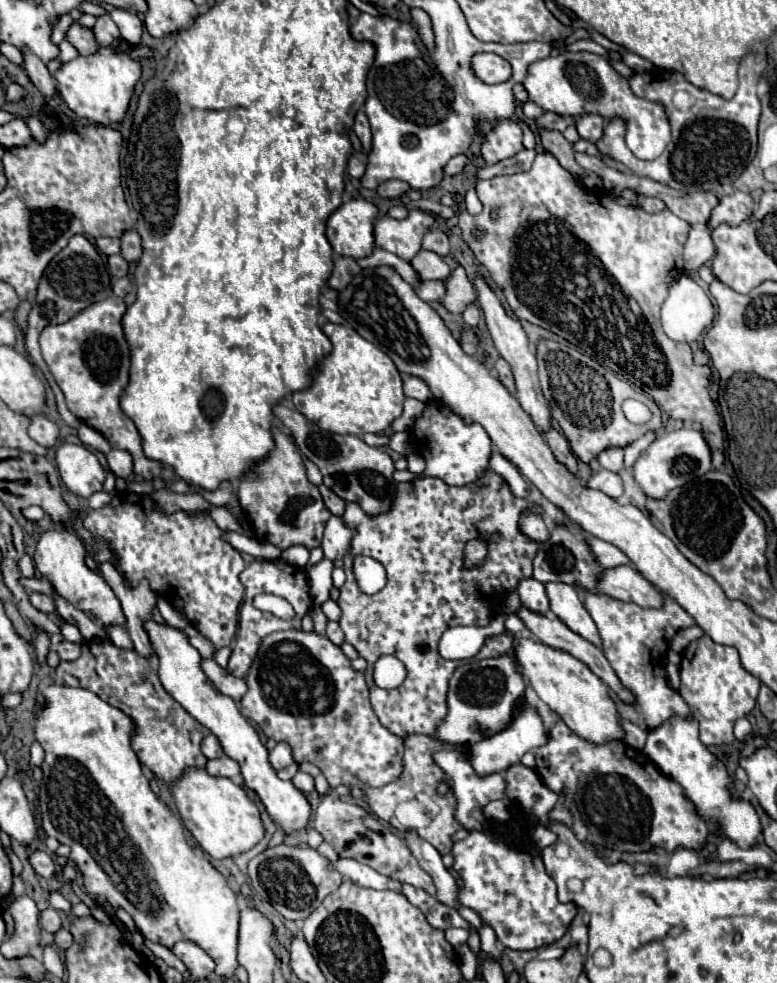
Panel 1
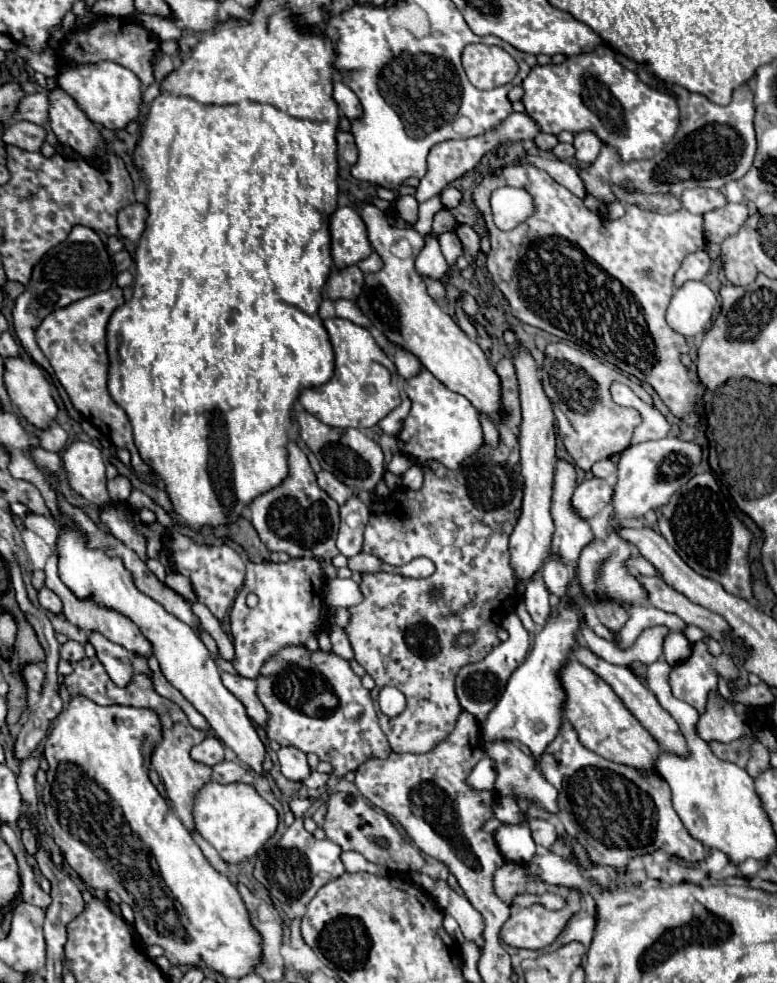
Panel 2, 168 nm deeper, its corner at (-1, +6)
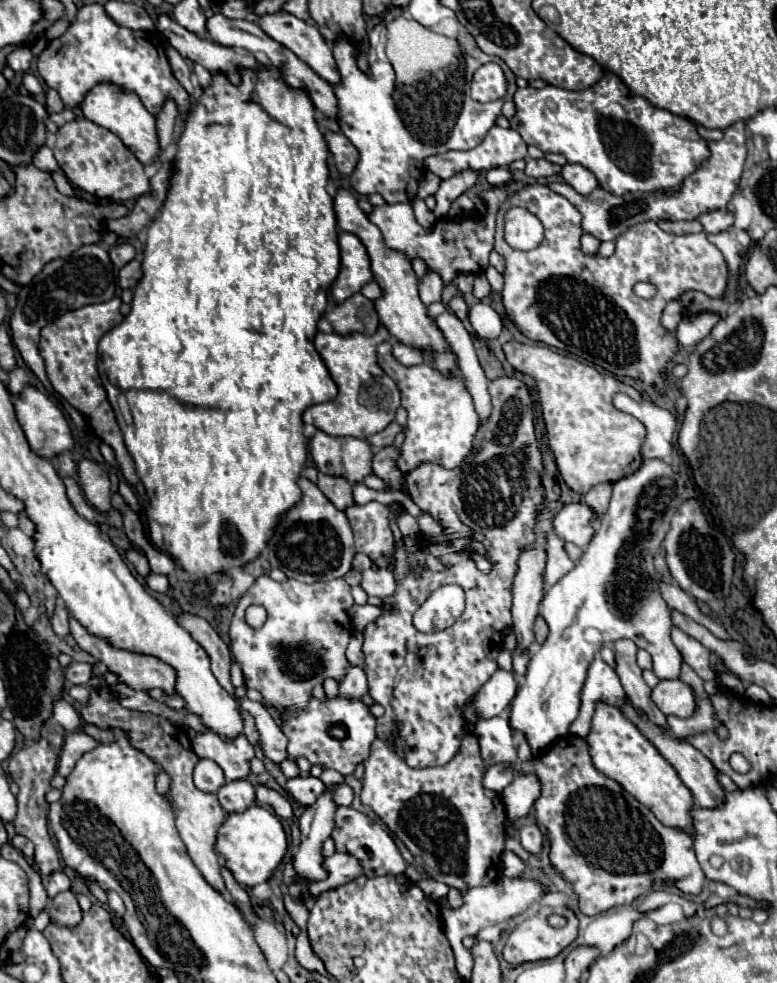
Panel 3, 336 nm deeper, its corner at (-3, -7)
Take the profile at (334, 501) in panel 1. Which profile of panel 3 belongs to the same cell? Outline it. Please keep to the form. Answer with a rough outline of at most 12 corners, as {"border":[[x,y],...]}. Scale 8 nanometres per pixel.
{"border":[[319,472],[319,490],[345,510],[353,502],[345,478]]}

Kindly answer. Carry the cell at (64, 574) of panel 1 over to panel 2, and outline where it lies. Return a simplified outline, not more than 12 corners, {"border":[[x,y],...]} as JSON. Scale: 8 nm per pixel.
{"border":[[57,553],[45,565],[45,585],[63,601],[63,615],[83,631],[143,657],[151,643],[115,609],[79,599],[57,575]]}

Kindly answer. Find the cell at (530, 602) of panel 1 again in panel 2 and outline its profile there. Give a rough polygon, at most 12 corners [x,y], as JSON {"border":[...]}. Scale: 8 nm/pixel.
{"border":[[529,581],[523,593],[527,611],[543,625],[551,613],[543,581]]}

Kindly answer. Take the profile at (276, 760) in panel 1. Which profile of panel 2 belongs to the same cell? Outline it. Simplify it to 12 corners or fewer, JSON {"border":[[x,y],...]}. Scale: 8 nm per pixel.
{"border":[[281,747],[281,773],[303,781],[311,771],[305,753]]}

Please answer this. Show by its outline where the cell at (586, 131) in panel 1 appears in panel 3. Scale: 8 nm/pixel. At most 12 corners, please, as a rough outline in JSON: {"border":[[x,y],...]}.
{"border":[[565,164],[561,176],[579,194],[599,186],[579,164]]}

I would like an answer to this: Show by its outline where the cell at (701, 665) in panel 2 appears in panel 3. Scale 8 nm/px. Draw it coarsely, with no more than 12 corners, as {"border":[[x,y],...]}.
{"border":[[661,680],[651,700],[663,714],[689,718],[695,698],[681,680]]}

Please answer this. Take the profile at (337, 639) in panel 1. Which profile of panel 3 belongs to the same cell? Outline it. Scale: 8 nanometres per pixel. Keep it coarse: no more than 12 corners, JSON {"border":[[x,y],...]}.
{"border":[[351,666],[339,686],[343,698],[367,696],[365,672]]}

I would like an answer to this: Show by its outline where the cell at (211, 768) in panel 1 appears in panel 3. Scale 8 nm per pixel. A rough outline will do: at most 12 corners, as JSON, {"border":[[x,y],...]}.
{"border":[[247,780],[225,784],[217,794],[225,812],[243,812],[255,804]]}

